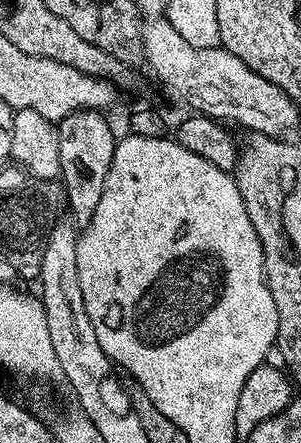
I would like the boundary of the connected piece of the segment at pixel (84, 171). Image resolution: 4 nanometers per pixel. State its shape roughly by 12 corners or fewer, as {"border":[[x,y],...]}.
{"border":[[99,111],[61,120],[68,214],[95,217],[118,136]]}

